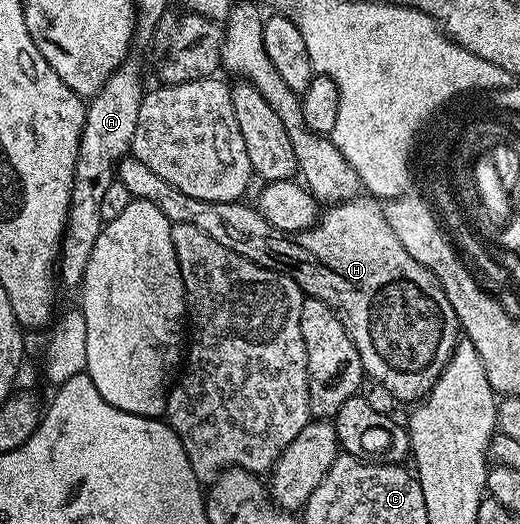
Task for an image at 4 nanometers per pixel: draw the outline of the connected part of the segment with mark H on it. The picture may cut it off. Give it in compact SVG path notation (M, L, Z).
M130 155L119 161L117 180L129 187L134 200L148 201L161 207L172 225L189 223L189 227L205 231L209 239L217 239L221 247L229 247L229 251L266 269L278 269L291 274L307 297L325 303L337 315L337 319L341 319L349 339L353 339L353 347L357 347L357 355L361 355L364 374L393 391L396 402L415 403L426 397L449 363L455 342L461 337L453 303L449 303L437 275L417 263L417 259L413 259L413 255L401 247L401 239L397 239L397 235L393 235L393 227L389 227L384 206L375 197L358 195L349 201L332 204L311 228L299 233L286 233L270 225L252 206L250 209L239 201L193 199L193 195L185 195L185 191L173 187L173 183L165 183L161 175L149 171L145 163Z

